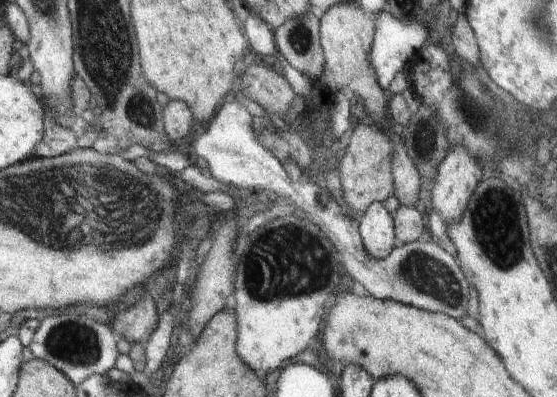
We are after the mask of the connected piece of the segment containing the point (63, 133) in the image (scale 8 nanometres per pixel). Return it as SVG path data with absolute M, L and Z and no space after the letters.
M47 116L44 119L44 140L37 147L35 156L53 158L67 154L67 151L78 148L78 138L78 131L55 125L53 119Z

